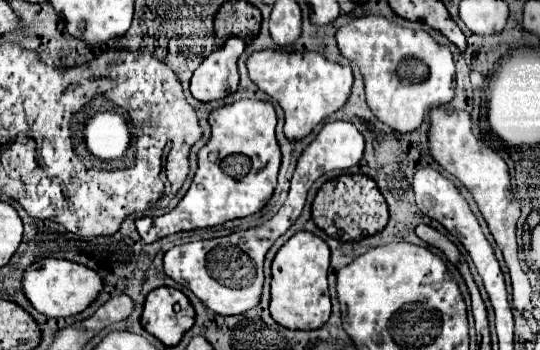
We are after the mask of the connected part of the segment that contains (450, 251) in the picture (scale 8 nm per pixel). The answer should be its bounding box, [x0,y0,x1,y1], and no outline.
[414,223,460,263]

